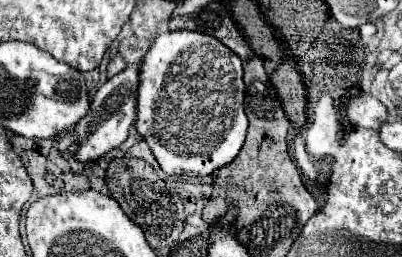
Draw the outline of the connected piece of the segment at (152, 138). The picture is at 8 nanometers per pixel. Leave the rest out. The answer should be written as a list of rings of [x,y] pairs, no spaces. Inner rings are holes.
[[[164,32],[152,42],[140,66],[136,130],[166,174],[210,176],[238,156],[248,128],[242,74],[242,60],[208,34]]]

